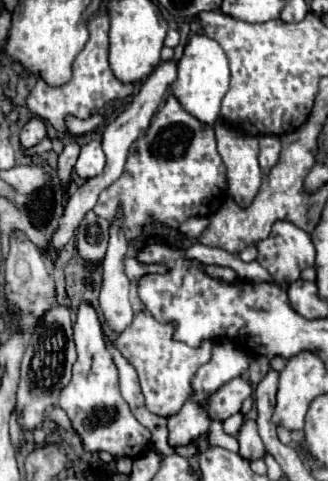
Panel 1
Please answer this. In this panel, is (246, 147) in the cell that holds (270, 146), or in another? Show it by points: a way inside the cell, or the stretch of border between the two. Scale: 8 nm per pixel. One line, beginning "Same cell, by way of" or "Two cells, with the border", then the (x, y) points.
Two cells, with the border (258, 137), (258, 143), (260, 146), (258, 161), (263, 174)

